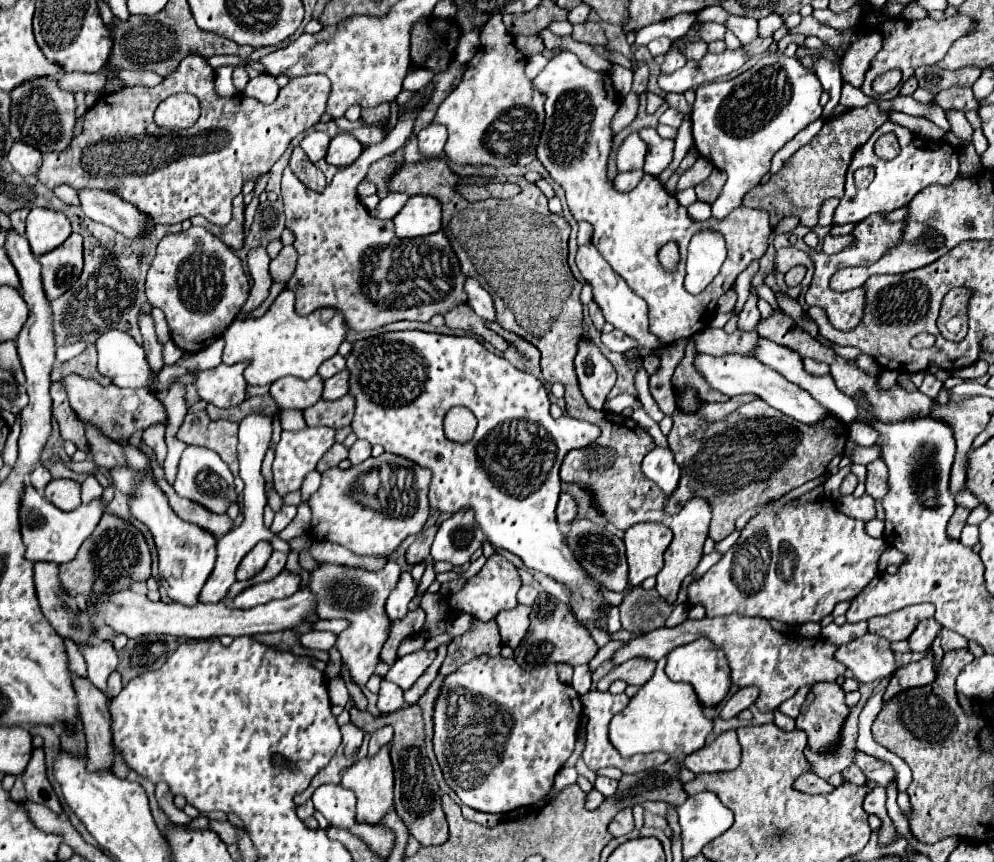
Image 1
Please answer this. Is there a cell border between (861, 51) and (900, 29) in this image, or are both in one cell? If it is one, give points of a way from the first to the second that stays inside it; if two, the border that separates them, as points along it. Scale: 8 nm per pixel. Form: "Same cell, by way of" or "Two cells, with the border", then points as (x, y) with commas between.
Two cells, with the border (861, 88), (872, 60), (880, 52), (884, 43), (883, 36), (877, 30), (864, 30)

